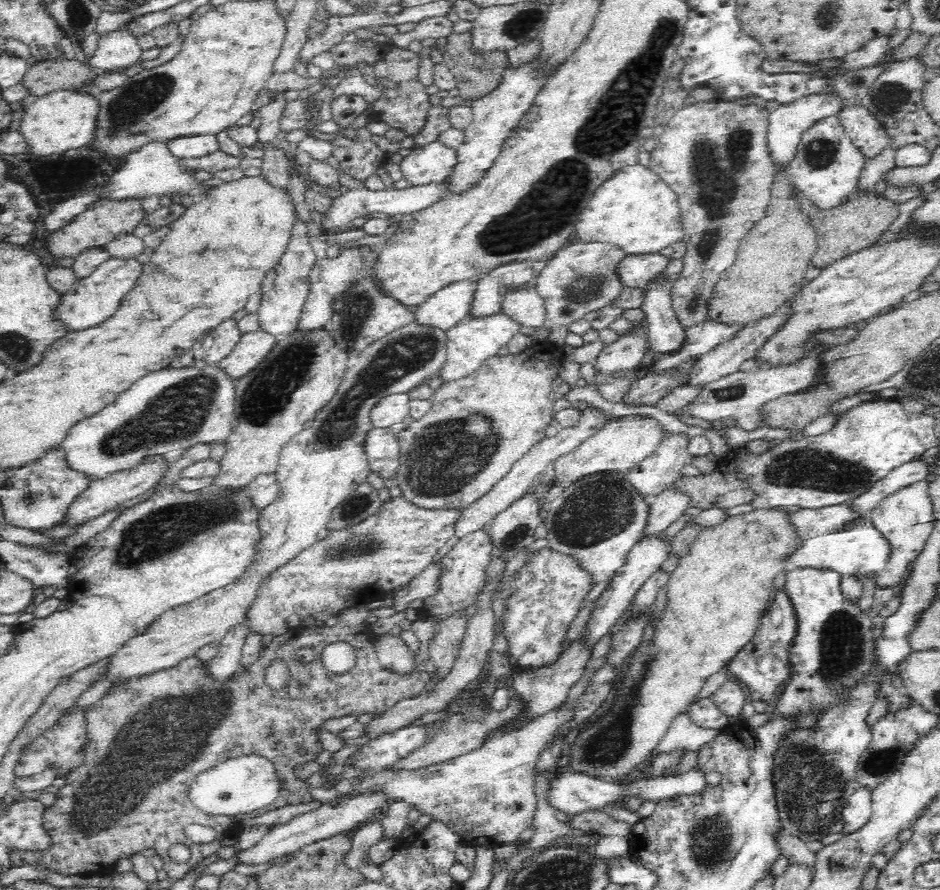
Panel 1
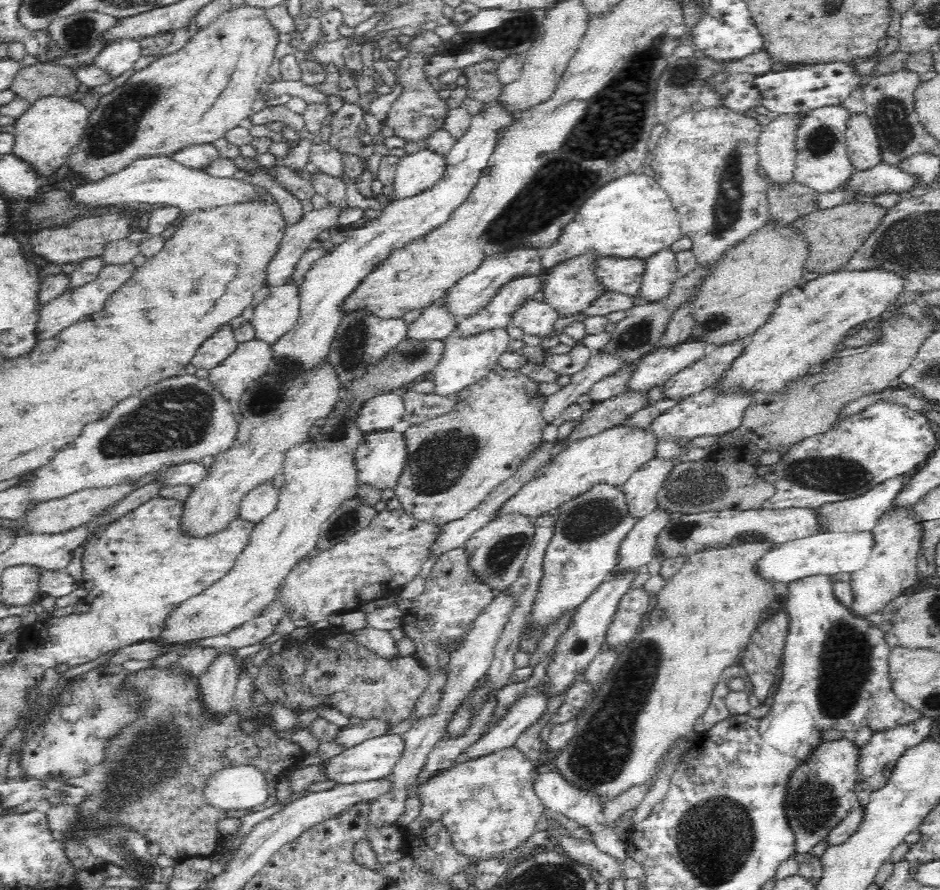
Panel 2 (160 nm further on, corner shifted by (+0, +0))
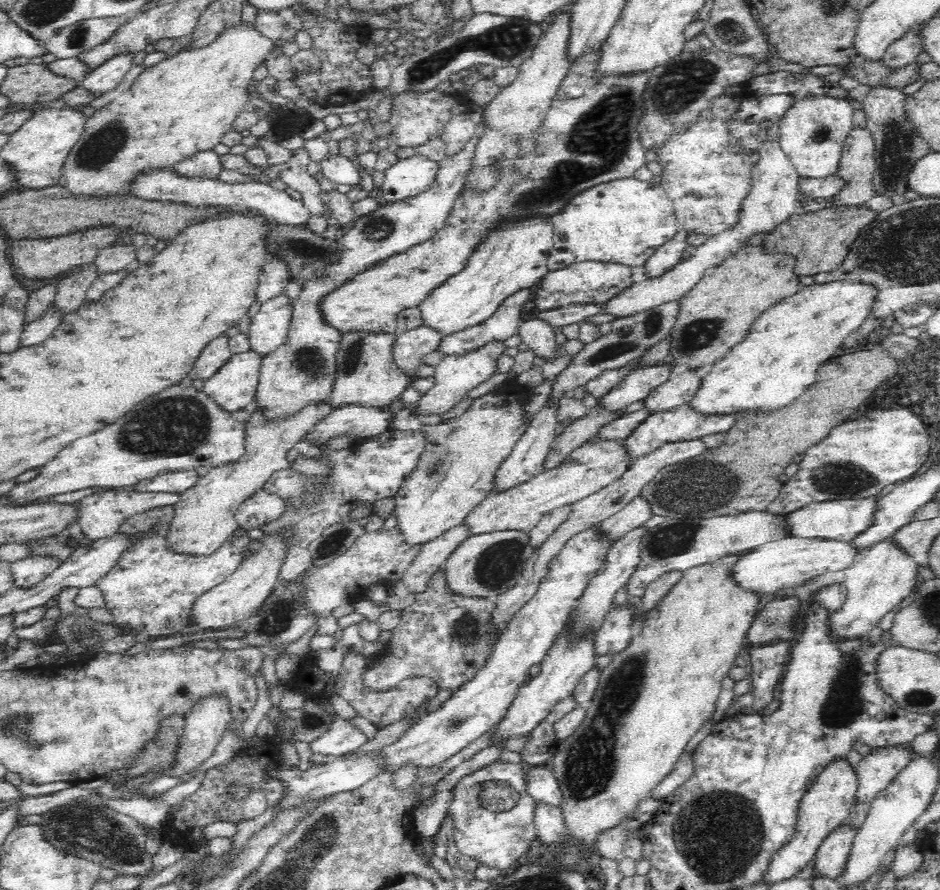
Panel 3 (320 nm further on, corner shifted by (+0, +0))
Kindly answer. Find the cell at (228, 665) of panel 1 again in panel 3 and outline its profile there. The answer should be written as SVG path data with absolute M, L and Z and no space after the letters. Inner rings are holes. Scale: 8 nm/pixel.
M212 693L196 699L196 702L192 703L192 708L185 714L184 734L182 734L182 740L178 746L175 771L188 772L194 770L198 764L208 759L231 720L232 711L230 710L230 697L228 695Z

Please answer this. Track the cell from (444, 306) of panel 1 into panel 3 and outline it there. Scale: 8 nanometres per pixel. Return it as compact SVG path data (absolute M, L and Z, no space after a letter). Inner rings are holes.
M425 326L402 332L397 336L395 346L395 360L400 370L415 377L415 371L420 367L420 360L424 354L439 349L444 334L436 328Z

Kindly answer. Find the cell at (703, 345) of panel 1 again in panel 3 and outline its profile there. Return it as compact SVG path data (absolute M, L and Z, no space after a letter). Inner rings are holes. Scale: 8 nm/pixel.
M672 358L668 362L658 362L652 366L635 366L614 390L611 390L598 404L610 410L626 408L638 400L644 400L658 386L670 378L675 364Z

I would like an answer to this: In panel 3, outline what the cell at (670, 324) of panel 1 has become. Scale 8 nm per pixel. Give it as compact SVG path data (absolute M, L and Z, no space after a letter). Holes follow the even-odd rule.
M680 230L674 238L665 242L658 250L654 251L652 256L644 263L644 276L648 280L656 280L670 272L676 264L683 260L684 248L687 242L685 238L688 232Z

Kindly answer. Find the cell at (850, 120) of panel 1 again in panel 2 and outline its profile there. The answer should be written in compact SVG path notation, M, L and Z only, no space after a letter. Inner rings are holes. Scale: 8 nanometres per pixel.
M866 113L851 114L846 121L847 153L856 171L865 171L882 161L878 133Z

